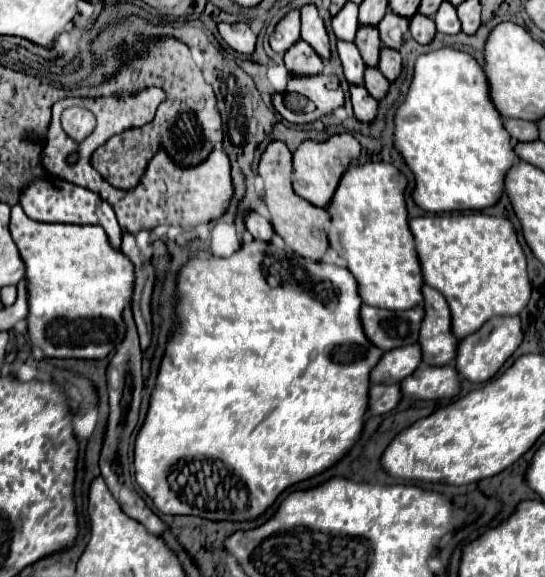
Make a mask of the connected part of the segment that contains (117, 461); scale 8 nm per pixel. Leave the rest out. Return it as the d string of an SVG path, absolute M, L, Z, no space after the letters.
M128 309L124 311L124 319L128 323L128 335L122 341L122 345L116 349L116 353L114 353L114 357L110 361L110 367L106 371L108 395L110 395L110 417L108 417L108 431L106 431L106 439L104 439L104 447L102 447L102 455L100 455L100 471L102 471L102 477L106 479L108 489L112 491L116 501L120 503L122 511L126 515L134 517L136 521L140 521L150 533L162 535L164 523L148 509L146 501L134 489L132 465L128 463L130 461L130 457L128 457L130 437L136 431L136 425L138 425L138 419L140 419L144 379L142 379L142 351L140 351L140 345L138 345L138 333L136 333L132 313Z

